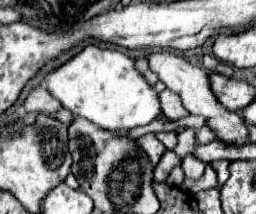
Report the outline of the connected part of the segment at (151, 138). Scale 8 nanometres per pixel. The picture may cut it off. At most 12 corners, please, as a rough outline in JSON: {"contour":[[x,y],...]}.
{"contour":[[154,133],[138,137],[138,145],[150,159],[152,167],[158,165],[166,147]]}

